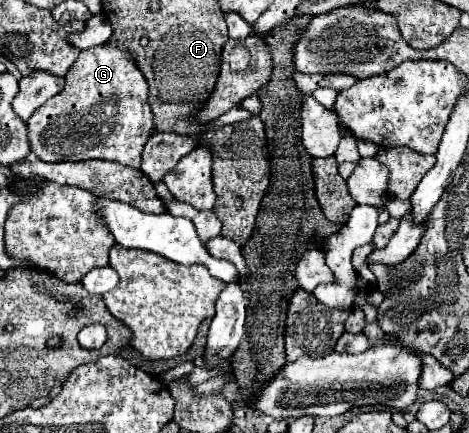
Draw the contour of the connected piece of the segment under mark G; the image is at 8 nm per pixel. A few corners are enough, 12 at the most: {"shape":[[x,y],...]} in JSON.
{"shape":[[115,45],[81,51],[27,121],[45,163],[139,169],[147,81]]}

